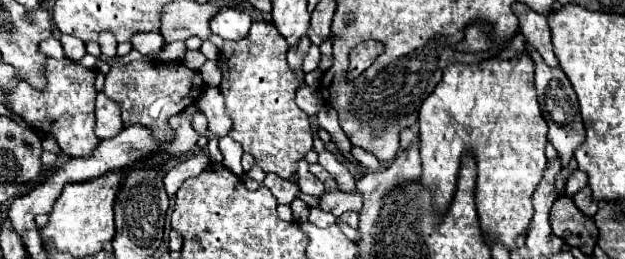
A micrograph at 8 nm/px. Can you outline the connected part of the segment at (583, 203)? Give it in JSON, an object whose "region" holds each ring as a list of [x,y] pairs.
{"region":[[[585,187],[585,189],[581,189],[579,193],[575,193],[573,195],[573,201],[575,201],[575,205],[585,213],[585,215],[595,215],[597,213],[597,203],[593,201],[593,197],[591,197],[591,189],[589,187]]]}

